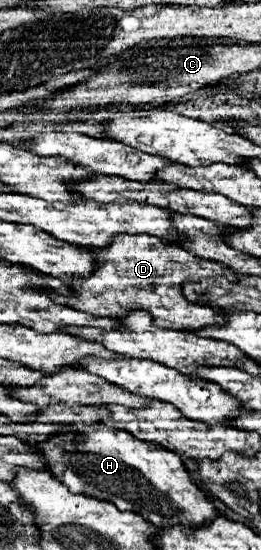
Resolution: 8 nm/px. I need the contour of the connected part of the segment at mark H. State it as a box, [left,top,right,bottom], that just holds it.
[31,425,217,527]

